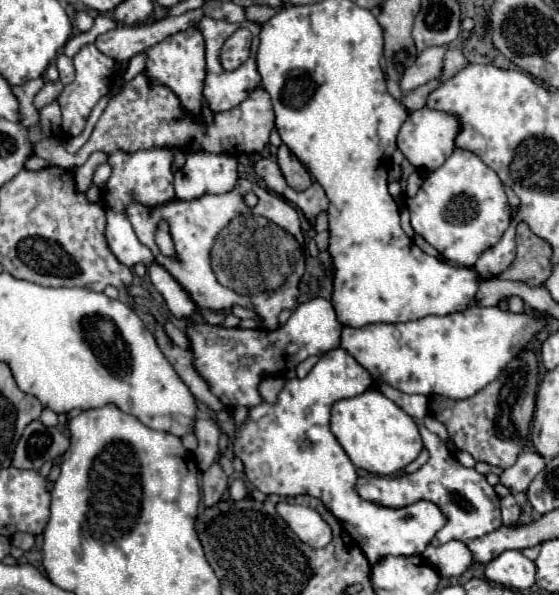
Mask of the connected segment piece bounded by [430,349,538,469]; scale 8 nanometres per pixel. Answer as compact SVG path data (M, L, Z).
M524 349L508 363L504 373L468 399L448 399L442 395L430 397L430 413L446 425L454 445L470 453L476 461L496 467L510 467L530 439L530 425L534 417L534 401L538 391L538 359Z

